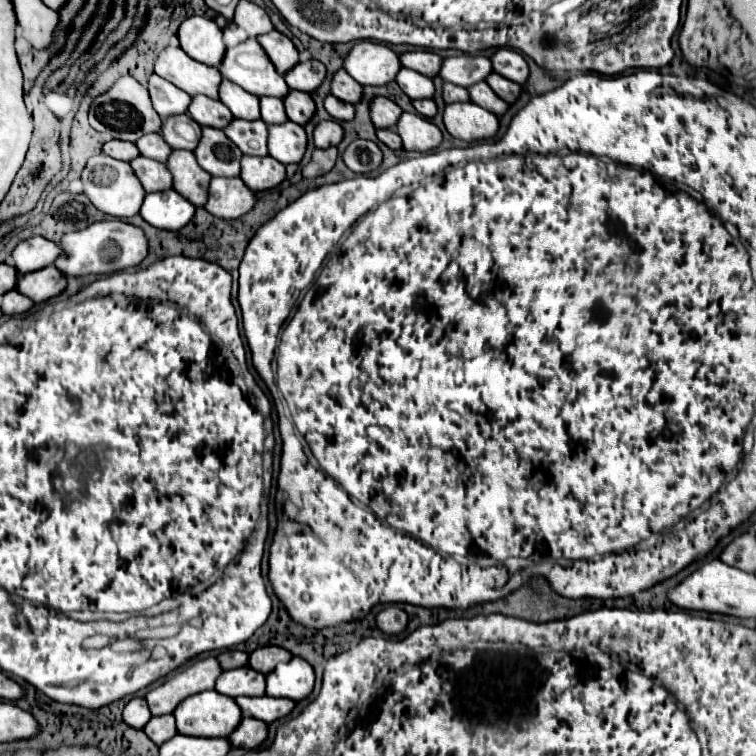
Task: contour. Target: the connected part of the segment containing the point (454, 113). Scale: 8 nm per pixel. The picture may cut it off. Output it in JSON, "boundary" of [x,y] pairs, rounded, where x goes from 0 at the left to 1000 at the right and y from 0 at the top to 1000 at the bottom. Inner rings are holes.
{"boundary":[[[626,135],[591,138],[586,148],[586,161],[599,183],[615,188],[649,183],[660,172],[657,153]]]}

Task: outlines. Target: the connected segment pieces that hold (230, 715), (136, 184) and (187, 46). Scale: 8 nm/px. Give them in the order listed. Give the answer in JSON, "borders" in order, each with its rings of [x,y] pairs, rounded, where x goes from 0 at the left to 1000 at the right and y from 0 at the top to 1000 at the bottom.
{"borders":[[[[274,913],[266,918],[255,918],[245,923],[229,942],[234,952],[234,968],[247,971],[247,974],[274,974],[274,976],[300,976],[303,968],[316,958],[319,952],[319,939],[311,934],[311,926],[303,921],[295,921],[284,913]]],[[[139,204],[120,206],[107,228],[107,241],[112,246],[112,259],[120,265],[120,270],[134,278],[136,283],[155,286],[155,288],[171,288],[184,283],[187,275],[187,259],[192,259],[192,251],[187,249],[187,241],[176,230],[173,220],[168,214],[144,209]]],[[[250,21],[237,34],[237,56],[247,74],[274,87],[290,87],[298,71],[292,37],[271,21]]]]}

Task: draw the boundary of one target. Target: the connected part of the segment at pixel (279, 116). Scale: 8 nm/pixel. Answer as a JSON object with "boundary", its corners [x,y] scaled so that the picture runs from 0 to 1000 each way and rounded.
{"boundary":[[[345,127],[343,130],[343,140],[345,140],[345,159],[351,164],[369,164],[369,161],[380,159],[380,151],[377,151],[372,130]]]}

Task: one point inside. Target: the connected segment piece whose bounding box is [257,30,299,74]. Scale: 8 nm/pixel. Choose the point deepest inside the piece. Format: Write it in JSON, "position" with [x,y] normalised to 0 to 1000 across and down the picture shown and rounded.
{"position":[369,63]}

